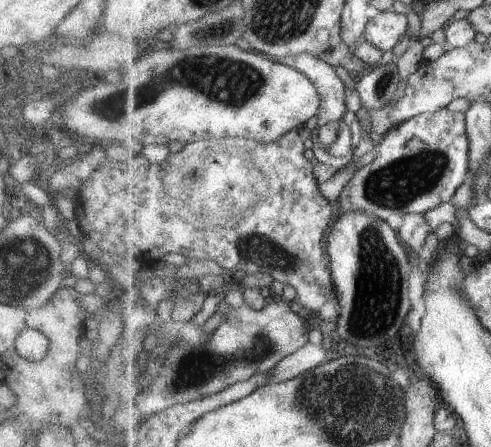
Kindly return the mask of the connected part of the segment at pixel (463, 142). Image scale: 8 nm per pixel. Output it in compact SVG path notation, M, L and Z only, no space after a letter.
M443 107L436 112L423 113L413 117L411 120L399 123L398 125L391 126L391 128L386 132L382 140L374 145L375 157L373 161L358 168L354 175L348 180L348 183L344 186L342 192L340 193L338 202L335 202L335 208L337 208L337 217L338 213L340 216L343 216L345 212L349 210L357 210L357 212L369 212L373 216L377 216L379 220L387 220L391 218L393 214L403 217L405 214L411 213L423 213L429 212L429 210L437 208L439 205L450 202L455 196L459 186L463 182L467 182L469 178L469 148L470 148L470 136L468 135L468 128L466 125L466 113L460 111L451 111L449 108Z

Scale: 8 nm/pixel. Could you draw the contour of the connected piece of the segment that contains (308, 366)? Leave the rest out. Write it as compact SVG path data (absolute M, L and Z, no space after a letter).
M307 343L303 348L297 350L296 353L279 362L276 368L273 369L273 376L269 378L269 382L266 384L293 380L293 378L297 378L301 374L315 370L324 362L325 352L323 346Z

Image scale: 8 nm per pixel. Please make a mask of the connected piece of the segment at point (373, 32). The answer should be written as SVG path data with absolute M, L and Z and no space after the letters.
M393 10L380 11L367 25L366 39L383 52L392 50L408 34L407 16Z

